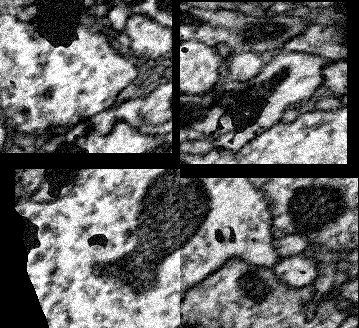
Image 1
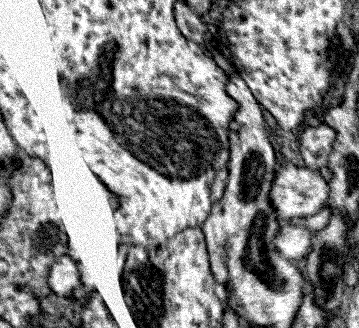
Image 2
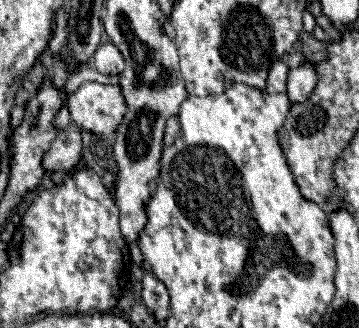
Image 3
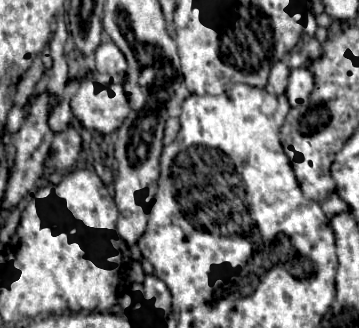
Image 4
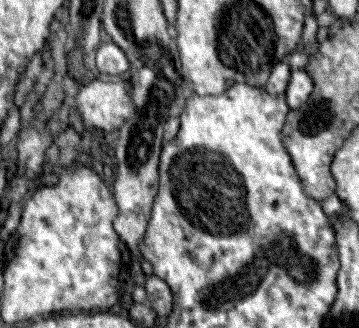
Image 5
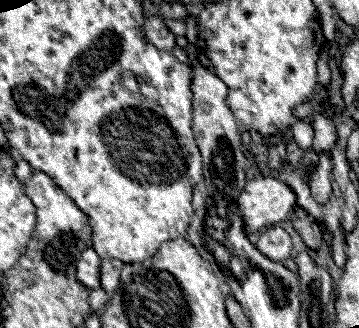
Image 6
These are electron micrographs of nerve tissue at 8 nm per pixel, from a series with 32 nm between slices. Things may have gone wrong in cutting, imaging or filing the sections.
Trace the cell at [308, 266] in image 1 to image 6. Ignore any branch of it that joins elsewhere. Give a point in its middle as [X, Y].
[87, 268]

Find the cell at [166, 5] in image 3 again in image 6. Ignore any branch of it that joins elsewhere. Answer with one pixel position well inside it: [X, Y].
[238, 319]

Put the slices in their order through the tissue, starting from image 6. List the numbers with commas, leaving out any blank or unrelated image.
6, 5, 4, 3, 2, 1

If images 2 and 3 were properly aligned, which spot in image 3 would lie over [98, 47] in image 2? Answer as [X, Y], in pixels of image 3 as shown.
[257, 290]

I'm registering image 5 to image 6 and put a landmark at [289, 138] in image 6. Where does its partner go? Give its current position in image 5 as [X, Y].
[67, 156]

